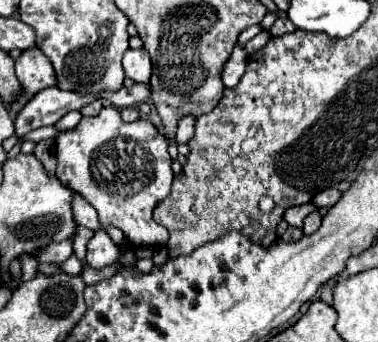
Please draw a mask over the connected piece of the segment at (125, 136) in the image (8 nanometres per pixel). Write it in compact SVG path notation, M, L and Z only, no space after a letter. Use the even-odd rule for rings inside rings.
M104 106L98 116L84 116L74 130L62 132L56 140L56 178L64 182L70 190L80 194L86 202L94 206L98 212L102 226L116 226L124 232L124 238L130 246L164 246L168 240L168 232L152 220L152 210L158 202L162 202L170 194L172 186L172 168L170 168L170 154L166 138L152 126L150 120L136 120L124 122L120 112L114 106Z

